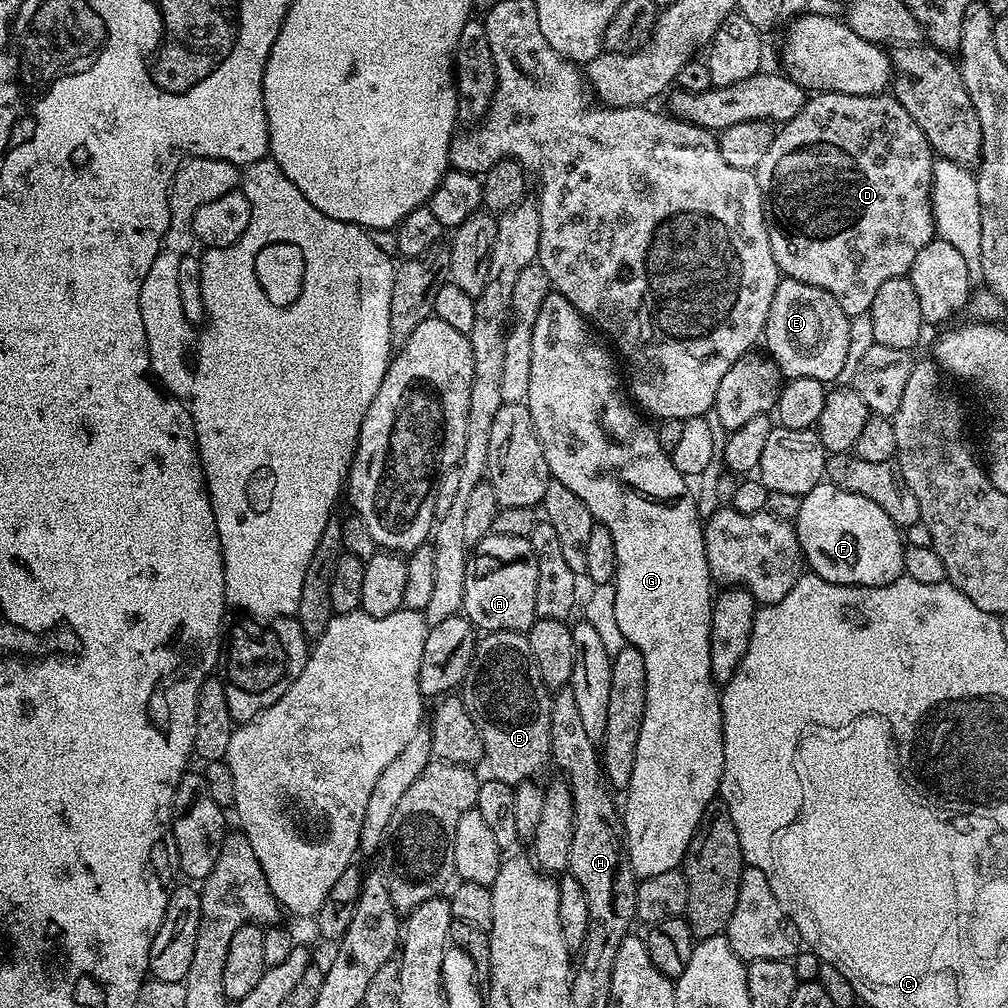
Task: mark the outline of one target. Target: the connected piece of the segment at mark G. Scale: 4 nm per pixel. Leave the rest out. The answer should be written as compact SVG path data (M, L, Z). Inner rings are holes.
M553 290L549 292L546 302L542 304L538 318L530 327L532 330L530 394L526 403L530 410L530 418L534 418L534 430L542 442L542 450L546 454L546 466L550 470L553 481L566 486L566 490L571 490L573 494L578 494L578 498L582 498L582 502L586 502L586 510L590 510L593 521L610 530L610 538L614 538L614 554L616 555L614 614L618 617L618 627L622 629L625 641L631 647L638 649L646 662L646 710L642 718L642 734L638 734L634 774L630 774L630 782L626 789L628 801L622 804L622 832L626 837L628 860L637 877L666 874L666 870L677 870L683 865L686 850L694 838L694 830L698 826L706 806L710 806L710 802L717 799L720 779L724 773L724 719L720 709L720 692L716 681L712 679L710 670L710 618L712 617L712 601L714 599L714 581L710 574L710 566L706 562L704 524L699 516L697 497L692 488L688 489L689 481L671 462L666 462L666 454L656 437L656 428L653 425L648 425L649 421L634 407L633 401L626 391L622 372L620 380L620 372L616 369L615 362L612 361L613 353L611 351L608 353L602 345L596 344L597 333L590 327L589 321L585 320L584 315L561 292Z

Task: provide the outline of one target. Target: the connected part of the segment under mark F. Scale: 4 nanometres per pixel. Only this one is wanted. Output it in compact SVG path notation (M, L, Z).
M821 482L801 497L801 509L794 521L796 537L800 549L804 551L807 567L826 582L835 584L857 584L859 588L873 588L893 584L904 575L905 541L901 529L878 506L878 502L870 502L870 498L862 498L862 494L850 494L850 490L842 490L838 486Z

